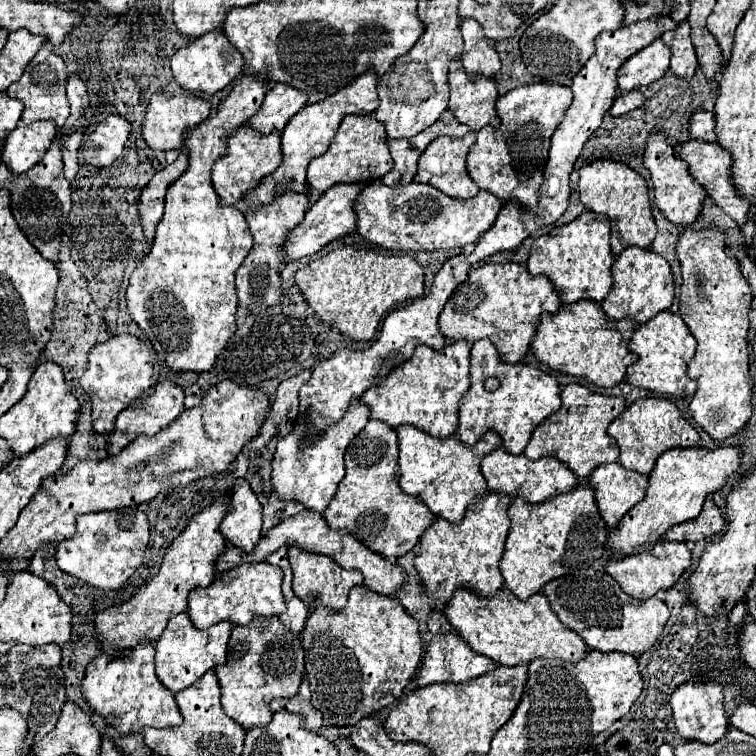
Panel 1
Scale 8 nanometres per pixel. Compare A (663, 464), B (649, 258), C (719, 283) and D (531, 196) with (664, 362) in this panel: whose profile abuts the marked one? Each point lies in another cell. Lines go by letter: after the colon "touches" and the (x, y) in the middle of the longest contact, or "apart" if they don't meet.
A: apart
B: touches (652, 317)
C: touches (692, 356)
D: apart

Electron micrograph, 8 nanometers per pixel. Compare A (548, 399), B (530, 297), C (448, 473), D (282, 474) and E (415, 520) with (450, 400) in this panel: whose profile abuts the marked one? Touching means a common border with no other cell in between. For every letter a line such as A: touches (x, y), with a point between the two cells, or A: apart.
A: touches (466, 390)
B: touches (460, 339)
C: touches (425, 431)
D: touches (367, 406)
E: touches (384, 422)

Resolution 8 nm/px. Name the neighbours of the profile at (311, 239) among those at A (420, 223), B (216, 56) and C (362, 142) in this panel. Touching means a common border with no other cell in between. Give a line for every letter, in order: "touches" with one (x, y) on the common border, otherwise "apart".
A: touches (354, 210)
B: apart
C: touches (341, 183)

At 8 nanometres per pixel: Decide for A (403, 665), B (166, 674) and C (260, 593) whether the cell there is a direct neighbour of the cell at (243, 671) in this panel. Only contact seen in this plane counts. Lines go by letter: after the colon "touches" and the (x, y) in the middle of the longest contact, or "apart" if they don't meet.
A: touches (303, 657)
B: touches (226, 648)
C: touches (254, 616)

